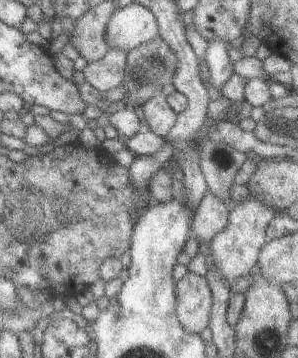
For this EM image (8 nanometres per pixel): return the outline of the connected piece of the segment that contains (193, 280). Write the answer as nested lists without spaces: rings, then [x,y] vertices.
[[[186,271],[179,281],[174,282],[174,296],[177,321],[186,332],[199,335],[208,327],[212,306],[206,277]]]

